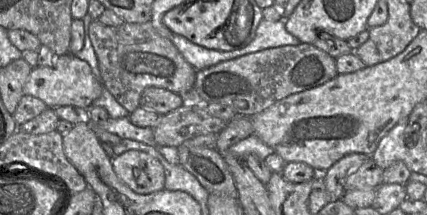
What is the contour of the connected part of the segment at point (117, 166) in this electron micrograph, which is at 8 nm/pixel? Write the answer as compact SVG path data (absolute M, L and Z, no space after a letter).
M127 150L111 160L118 178L135 193L151 194L165 188L164 167L154 156Z

